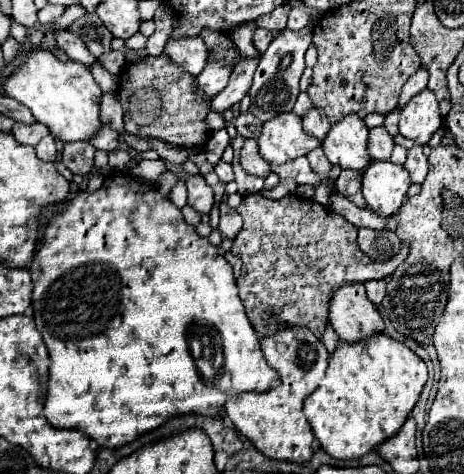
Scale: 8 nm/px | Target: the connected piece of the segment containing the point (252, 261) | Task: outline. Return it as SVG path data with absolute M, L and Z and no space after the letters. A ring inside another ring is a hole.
M260 193L244 195L238 213L244 219L242 231L232 241L232 253L242 259L238 295L260 335L274 335L278 325L304 325L316 337L322 337L328 323L328 299L340 283L364 283L392 275L408 253L408 245L402 243L394 259L384 263L372 261L360 251L356 243L358 229L352 223L316 201L296 195L286 195L278 201ZM272 309L276 319L270 317Z

